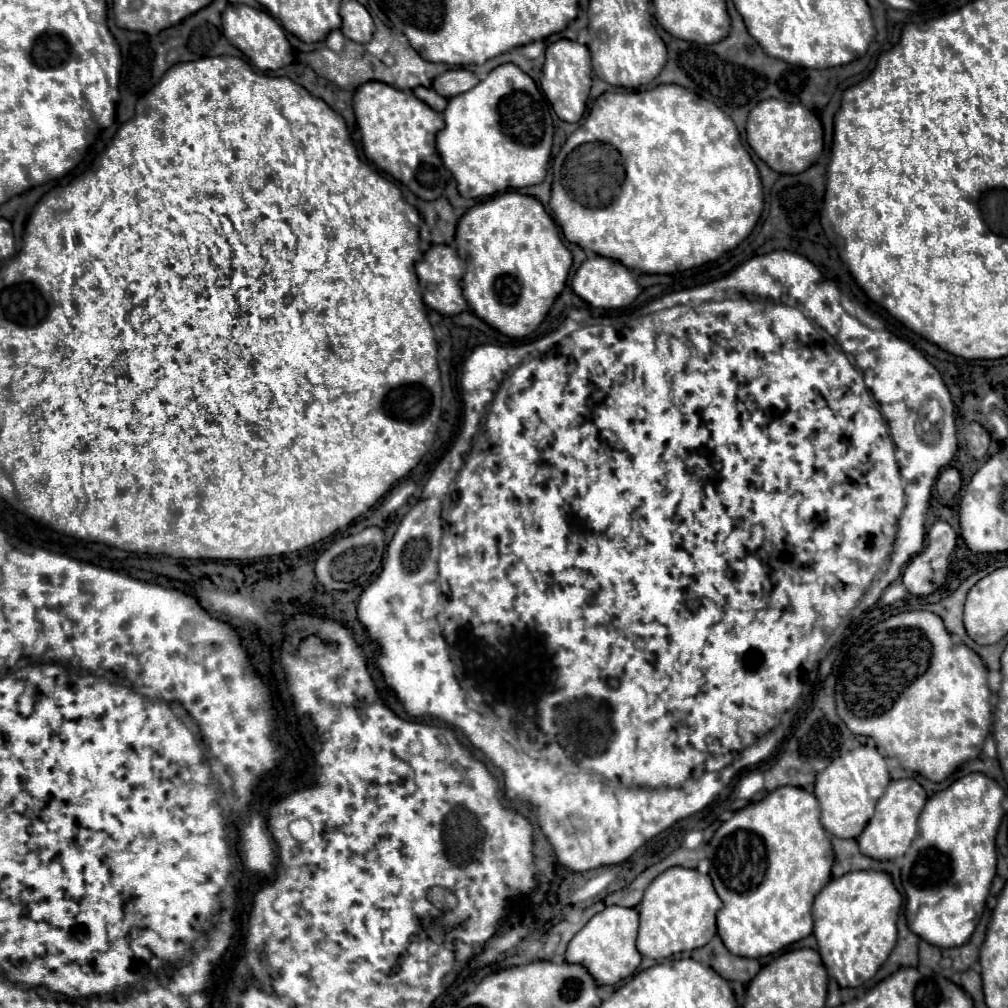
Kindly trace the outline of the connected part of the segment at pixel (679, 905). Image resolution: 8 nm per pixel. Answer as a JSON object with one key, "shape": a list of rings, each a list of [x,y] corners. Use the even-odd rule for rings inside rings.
{"shape":[[[669,868],[659,874],[639,904],[639,936],[637,950],[653,960],[673,956],[677,952],[691,952],[695,948],[705,946],[715,936],[715,914],[721,908],[719,896],[715,896],[715,888],[709,876],[699,874],[697,870],[687,868]]]}

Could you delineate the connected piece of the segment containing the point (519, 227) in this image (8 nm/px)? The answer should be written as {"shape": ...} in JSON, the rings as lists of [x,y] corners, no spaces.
{"shape":[[[509,190],[469,208],[459,220],[455,244],[459,256],[467,264],[467,274],[463,278],[465,300],[481,320],[509,338],[523,338],[531,334],[543,322],[555,298],[565,288],[571,268],[571,252],[561,242],[557,226],[545,212],[543,204],[533,196]]]}

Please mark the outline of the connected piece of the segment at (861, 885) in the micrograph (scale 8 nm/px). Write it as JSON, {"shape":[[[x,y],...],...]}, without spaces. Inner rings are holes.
{"shape":[[[861,870],[833,878],[813,902],[813,920],[819,954],[827,974],[841,988],[857,988],[875,976],[897,942],[901,894],[885,872]]]}

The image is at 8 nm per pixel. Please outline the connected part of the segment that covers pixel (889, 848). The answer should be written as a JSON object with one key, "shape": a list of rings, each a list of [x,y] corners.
{"shape":[[[911,778],[893,780],[887,786],[881,800],[877,802],[875,816],[869,820],[867,828],[857,838],[861,854],[875,858],[875,860],[897,860],[897,858],[901,858],[917,834],[917,818],[923,810],[925,800],[927,800],[927,794],[915,780],[911,780]]]}

